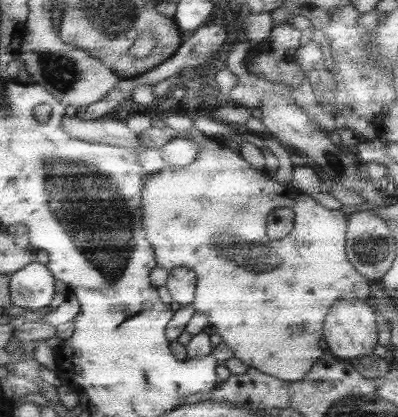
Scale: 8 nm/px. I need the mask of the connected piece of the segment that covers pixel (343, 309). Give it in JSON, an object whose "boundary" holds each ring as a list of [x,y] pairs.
{"boundary":[[[339,301],[331,309],[331,315],[325,321],[325,341],[329,345],[327,351],[331,351],[341,361],[353,361],[373,353],[375,345],[379,343],[379,313],[373,301],[365,301],[365,303]]]}

